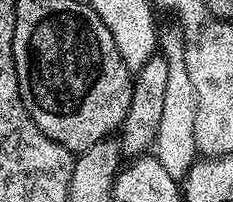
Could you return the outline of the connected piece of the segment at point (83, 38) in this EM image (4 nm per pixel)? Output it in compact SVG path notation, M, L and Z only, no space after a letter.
M101 19L96 22L82 20L82 24L78 28L76 26L76 22L68 22L68 32L60 32L60 66L52 68L50 74L36 74L28 70L28 66L20 66L16 70L24 107L27 108L34 124L38 124L38 128L46 136L50 136L50 140L73 152L90 148L90 144L98 144L103 138L115 135L119 131L130 108L133 79L128 65L124 63L114 44L110 28L106 28Z

